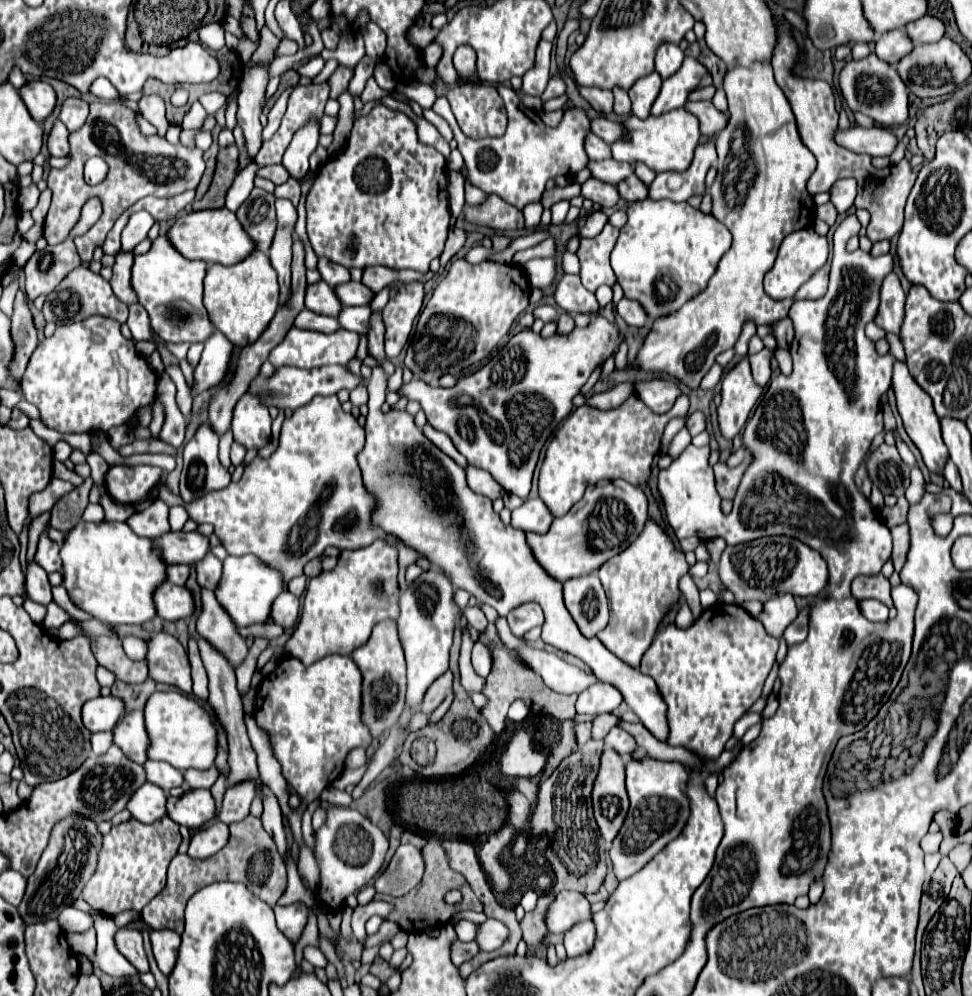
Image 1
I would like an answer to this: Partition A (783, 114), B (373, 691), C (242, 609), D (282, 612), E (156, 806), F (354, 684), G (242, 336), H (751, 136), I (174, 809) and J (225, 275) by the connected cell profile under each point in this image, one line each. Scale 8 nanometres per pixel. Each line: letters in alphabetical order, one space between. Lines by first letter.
A H
B
C
D
E
F
G J
I

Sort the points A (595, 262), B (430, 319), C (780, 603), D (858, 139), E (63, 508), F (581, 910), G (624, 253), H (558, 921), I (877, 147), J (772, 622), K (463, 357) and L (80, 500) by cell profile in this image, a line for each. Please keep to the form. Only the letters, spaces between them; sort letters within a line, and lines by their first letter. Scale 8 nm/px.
A
B K
C J
D I
E L
F H
G

